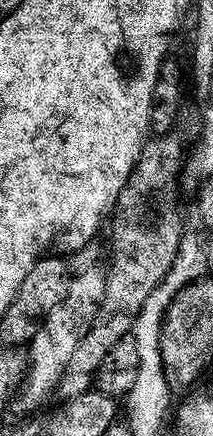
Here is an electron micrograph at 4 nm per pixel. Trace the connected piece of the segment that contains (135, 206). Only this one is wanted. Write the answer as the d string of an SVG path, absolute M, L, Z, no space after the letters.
M172 132L148 137L137 156L137 164L133 172L129 172L129 180L125 180L125 188L121 188L117 196L114 211L109 218L111 259L108 262L106 259L105 262L107 271L105 297L101 300L101 308L97 308L97 316L93 316L93 324L89 332L85 332L81 344L77 344L73 356L69 356L69 364L65 364L61 372L61 380L57 387L60 399L76 398L88 393L94 387L95 373L101 360L113 349L113 344L121 340L121 336L130 334L142 304L149 297L149 292L165 280L169 268L173 265L174 257L177 256L179 241L185 233L183 218L179 215L179 173L182 175L185 170L185 154L183 158L183 142L177 135L178 133Z

